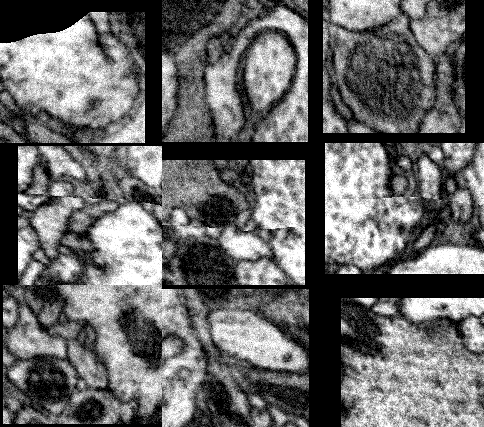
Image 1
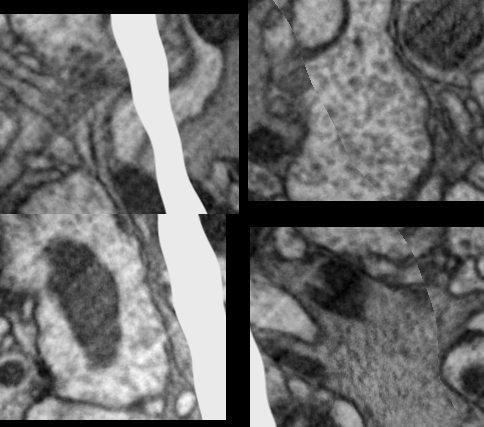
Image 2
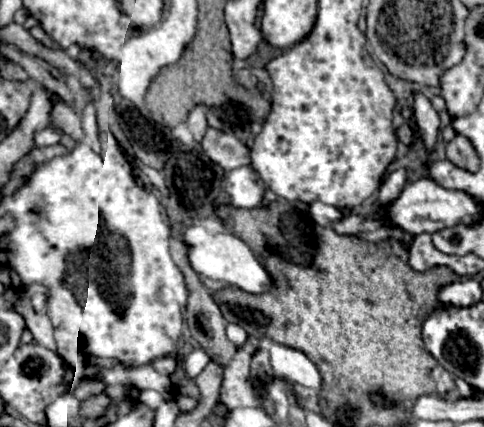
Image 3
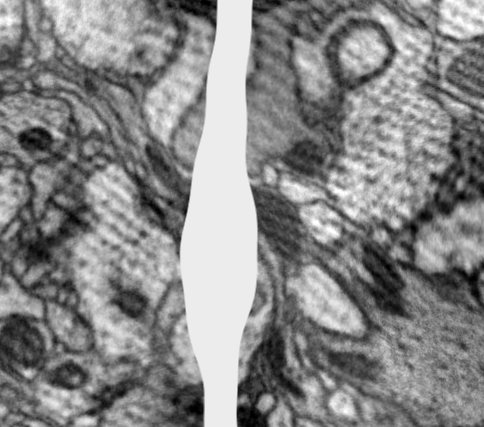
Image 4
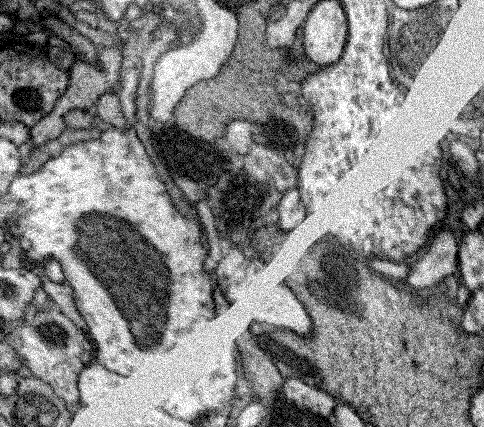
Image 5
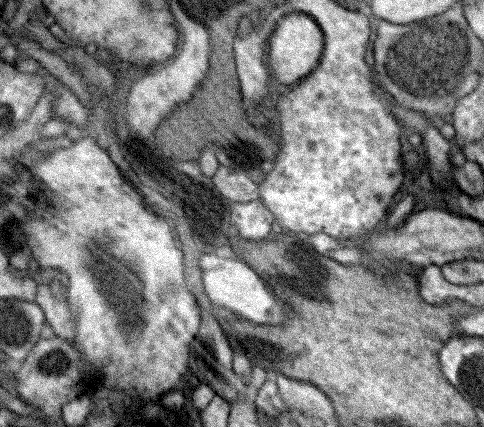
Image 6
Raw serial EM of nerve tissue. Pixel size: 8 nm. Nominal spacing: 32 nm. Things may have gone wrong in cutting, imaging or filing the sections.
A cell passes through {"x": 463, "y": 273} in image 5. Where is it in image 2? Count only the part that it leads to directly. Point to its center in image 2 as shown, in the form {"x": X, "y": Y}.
{"x": 471, "y": 234}

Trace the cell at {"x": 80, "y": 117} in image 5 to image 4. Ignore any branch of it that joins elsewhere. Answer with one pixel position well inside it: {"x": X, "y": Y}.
{"x": 91, "y": 147}

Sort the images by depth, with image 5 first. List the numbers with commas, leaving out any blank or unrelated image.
5, 2, 3, 6, 1, 4

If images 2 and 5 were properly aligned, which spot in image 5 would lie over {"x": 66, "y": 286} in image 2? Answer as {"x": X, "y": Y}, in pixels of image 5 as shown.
{"x": 100, "y": 255}

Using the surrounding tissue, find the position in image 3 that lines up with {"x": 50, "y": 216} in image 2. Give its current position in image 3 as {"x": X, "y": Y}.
{"x": 60, "y": 213}

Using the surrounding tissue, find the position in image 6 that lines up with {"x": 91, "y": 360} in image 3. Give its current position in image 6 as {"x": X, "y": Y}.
{"x": 103, "y": 397}

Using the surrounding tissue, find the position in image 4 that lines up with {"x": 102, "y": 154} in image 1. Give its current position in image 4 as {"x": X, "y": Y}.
{"x": 122, "y": 112}

